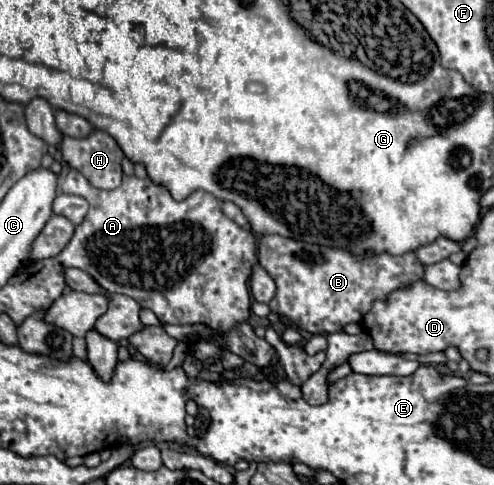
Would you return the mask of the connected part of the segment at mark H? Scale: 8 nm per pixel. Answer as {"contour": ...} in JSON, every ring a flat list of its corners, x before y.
{"contour":[[94,131,86,139,64,137,62,159,78,169,94,187,116,189,122,181,122,159,124,153,118,143,104,131]]}

